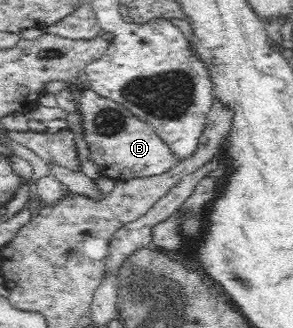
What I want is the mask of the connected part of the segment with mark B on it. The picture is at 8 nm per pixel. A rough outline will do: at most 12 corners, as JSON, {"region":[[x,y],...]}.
{"region":[[81,91],[84,141],[117,181],[178,161],[124,105]]}

